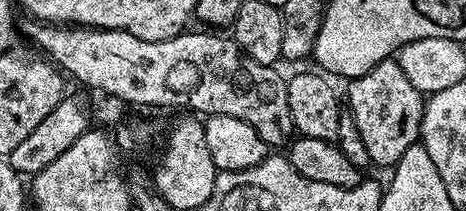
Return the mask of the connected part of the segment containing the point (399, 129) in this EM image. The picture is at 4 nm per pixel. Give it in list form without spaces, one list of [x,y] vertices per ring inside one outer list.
[[[395,58],[382,60],[380,64],[373,66],[373,70],[369,70],[364,76],[354,77],[348,84],[351,85],[347,88],[345,104],[346,107],[347,104],[351,107],[349,115],[356,123],[362,141],[365,142],[371,164],[375,166],[380,164],[381,167],[390,169],[401,158],[401,154],[405,154],[405,150],[409,150],[409,146],[413,146],[420,139],[419,127],[423,121],[424,93],[416,90],[409,82],[409,78],[401,74],[398,59]]]

